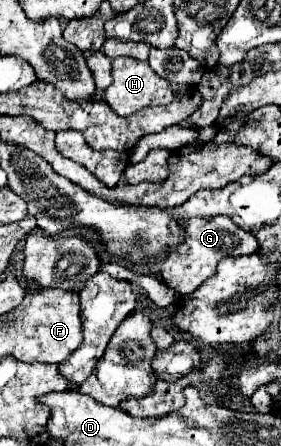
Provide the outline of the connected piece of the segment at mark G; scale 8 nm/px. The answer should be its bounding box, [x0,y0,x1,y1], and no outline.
[162,216,258,296]

